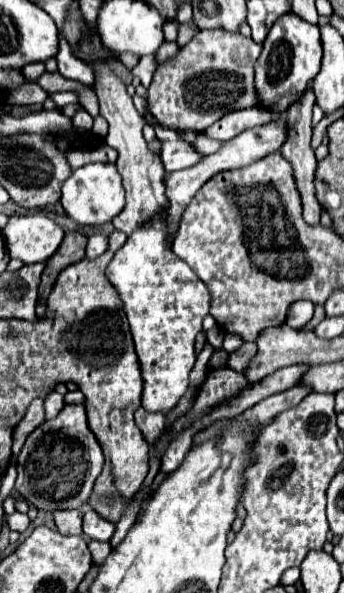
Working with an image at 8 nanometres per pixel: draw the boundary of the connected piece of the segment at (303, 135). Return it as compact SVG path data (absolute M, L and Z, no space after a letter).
M308 86L306 94L302 94L302 98L298 98L298 102L294 102L294 106L290 106L290 110L286 112L286 124L290 126L290 138L286 138L286 142L282 144L282 156L292 164L294 170L294 180L302 198L302 208L304 208L304 220L310 226L320 224L320 212L322 206L318 204L316 196L314 196L314 170L316 170L316 156L314 150L310 148L310 138L312 138L312 108L314 108L314 90L312 86Z

